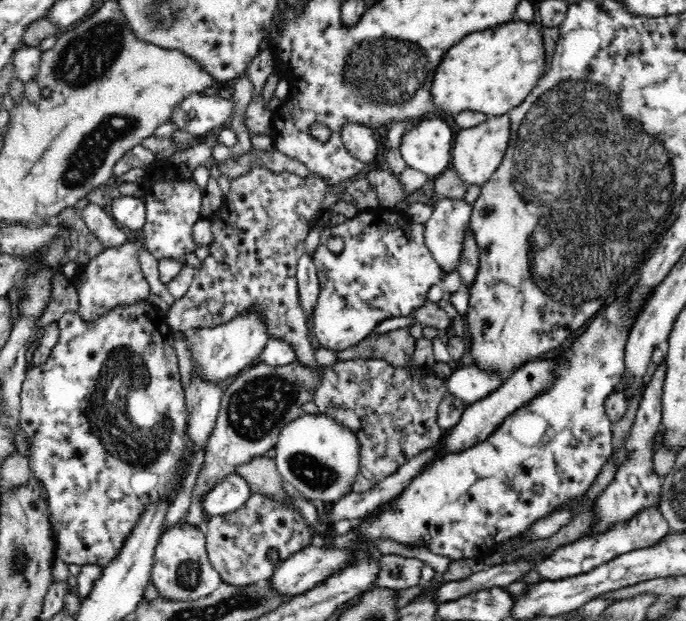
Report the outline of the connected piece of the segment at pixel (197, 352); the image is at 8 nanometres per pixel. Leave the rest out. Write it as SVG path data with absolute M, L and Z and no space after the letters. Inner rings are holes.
M254 303L235 314L226 324L214 328L194 328L186 332L186 337L191 344L192 361L198 363L200 373L206 379L214 379L225 385L243 368L256 364L270 335L266 313Z

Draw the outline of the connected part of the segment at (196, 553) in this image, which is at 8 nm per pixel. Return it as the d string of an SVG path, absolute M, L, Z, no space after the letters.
M175 524L161 534L152 556L149 582L160 598L170 602L194 602L210 596L222 584L220 575L209 562L204 530Z

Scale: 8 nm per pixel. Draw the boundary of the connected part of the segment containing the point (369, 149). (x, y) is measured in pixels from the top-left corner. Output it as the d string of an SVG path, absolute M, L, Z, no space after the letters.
M346 124L342 130L342 140L358 166L380 159L382 143L376 139L372 129L363 124Z

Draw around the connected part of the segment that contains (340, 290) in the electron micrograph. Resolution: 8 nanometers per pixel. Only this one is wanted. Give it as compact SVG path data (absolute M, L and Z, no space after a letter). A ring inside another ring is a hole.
M378 205L376 208L370 209L369 212L356 214L354 217L340 220L340 223L336 223L334 226L329 224L320 231L319 244L311 256L312 262L317 270L320 285L319 297L317 298L316 306L313 310L312 334L315 335L316 340L318 340L320 344L336 352L344 350L344 348L356 344L369 332L375 330L376 326L382 322L382 320L386 320L386 318L396 318L396 316L408 316L413 308L422 306L422 304L427 301L426 292L428 292L428 288L433 284L440 284L443 272L442 267L436 262L430 249L426 246L424 226L424 223L412 221L405 212L401 213L393 209L385 209L382 205ZM336 236L342 238L343 244L342 250L338 253L334 253L328 249L328 240L330 240L330 238L336 238Z

